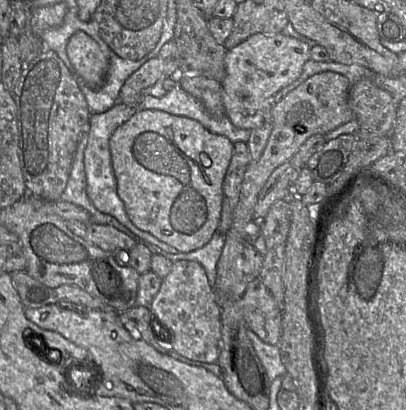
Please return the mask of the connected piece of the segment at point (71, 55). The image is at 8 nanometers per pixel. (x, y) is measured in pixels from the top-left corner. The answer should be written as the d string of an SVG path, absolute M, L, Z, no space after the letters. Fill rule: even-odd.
M84 32L75 33L68 41L66 52L76 74L90 87L99 88L104 83L109 65L109 55Z

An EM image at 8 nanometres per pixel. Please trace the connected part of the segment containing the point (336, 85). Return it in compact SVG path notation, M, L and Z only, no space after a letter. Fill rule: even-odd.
M324 71L309 77L273 104L272 131L260 159L256 162L251 161L244 174L239 202L233 213L231 231L246 236L246 228L254 220L254 208L267 179L277 167L289 162L310 136L324 135L354 119L348 104L350 86L350 82L342 74Z

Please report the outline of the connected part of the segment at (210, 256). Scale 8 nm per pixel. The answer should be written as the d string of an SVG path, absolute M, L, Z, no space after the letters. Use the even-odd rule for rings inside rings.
M218 230L212 236L210 241L203 247L187 253L180 252L177 254L171 254L164 252L158 247L150 245L147 242L143 241L143 243L146 245L146 247L150 247L152 253L162 255L172 262L186 260L200 263L206 272L210 285L213 288L215 287L217 278L217 265L225 244L225 235Z

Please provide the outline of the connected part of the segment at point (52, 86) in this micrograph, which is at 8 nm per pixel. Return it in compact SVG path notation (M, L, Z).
M51 50L22 64L13 99L20 127L20 163L28 194L57 201L67 186L78 142L87 130L92 112L76 80Z

